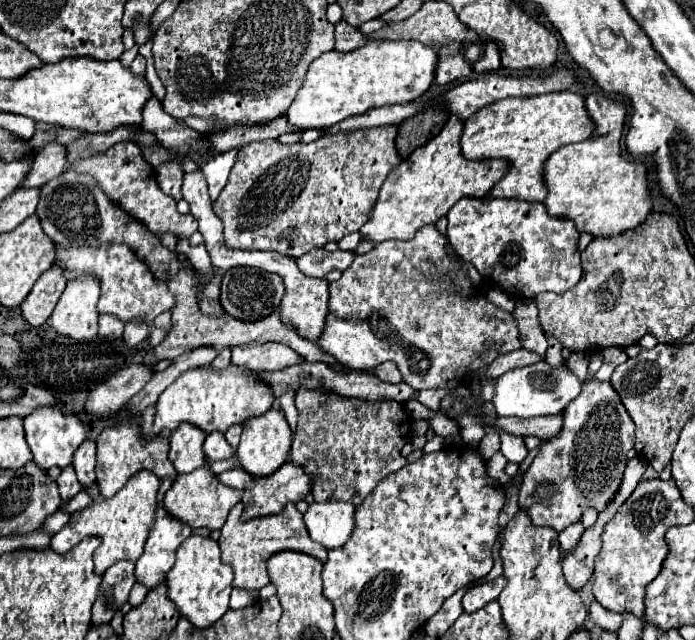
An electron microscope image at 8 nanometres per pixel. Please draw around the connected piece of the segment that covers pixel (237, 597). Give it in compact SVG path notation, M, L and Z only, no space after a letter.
M234 589L232 591L232 597L230 597L230 607L232 609L242 609L242 607L250 607L254 605L258 599L258 593L256 591L244 591L244 589Z

